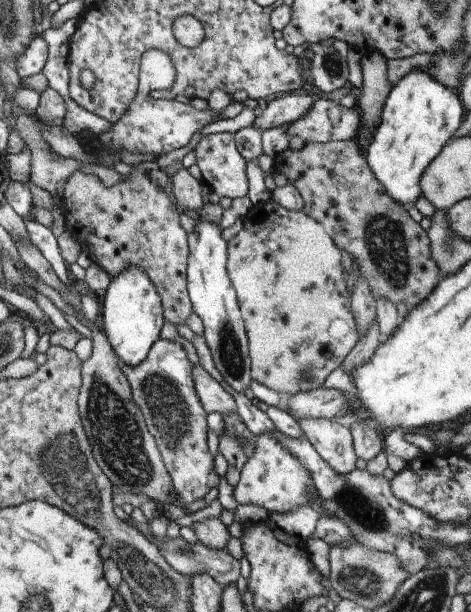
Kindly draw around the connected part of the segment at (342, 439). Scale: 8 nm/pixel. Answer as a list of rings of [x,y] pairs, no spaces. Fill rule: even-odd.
[[[298,418],[298,424],[310,444],[338,474],[346,474],[355,468],[358,458],[349,428],[322,418]]]

